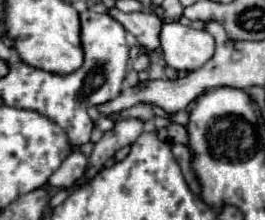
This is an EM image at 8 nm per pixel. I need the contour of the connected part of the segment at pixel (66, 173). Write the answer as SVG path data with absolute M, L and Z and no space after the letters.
M73 151L63 163L61 167L49 177L49 185L57 187L57 189L67 189L71 187L85 171L87 167L87 157L81 153L81 151Z

